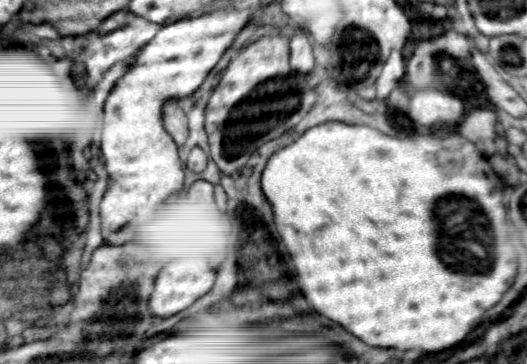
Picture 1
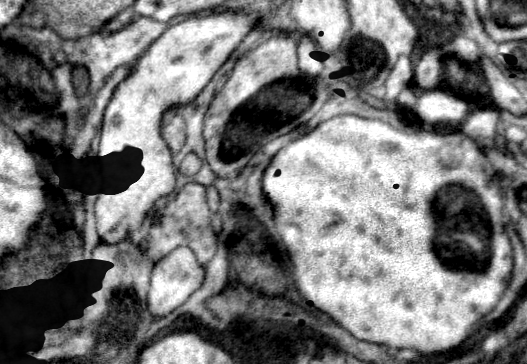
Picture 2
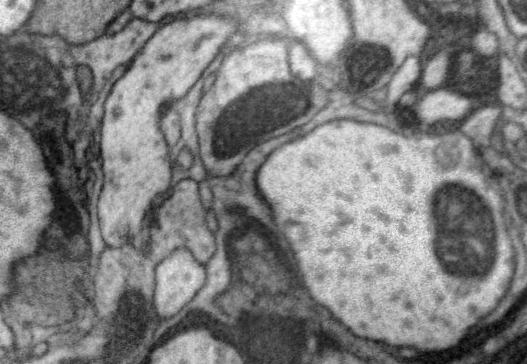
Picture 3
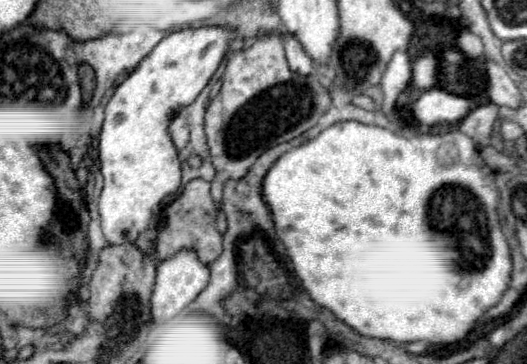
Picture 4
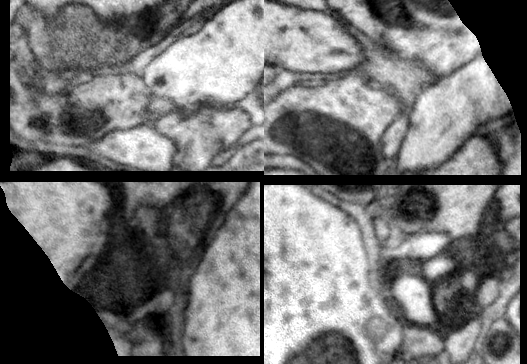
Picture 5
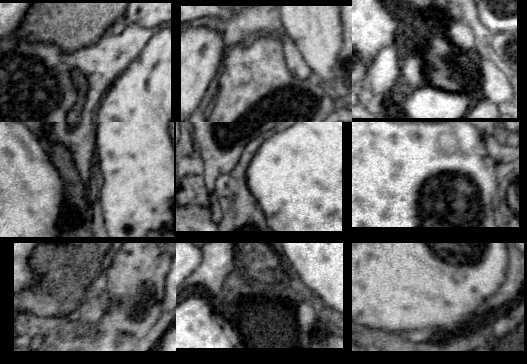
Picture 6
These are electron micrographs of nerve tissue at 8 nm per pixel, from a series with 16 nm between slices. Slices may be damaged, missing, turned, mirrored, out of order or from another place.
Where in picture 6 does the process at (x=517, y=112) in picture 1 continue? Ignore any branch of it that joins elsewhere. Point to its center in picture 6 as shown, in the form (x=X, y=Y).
(x=497, y=88)

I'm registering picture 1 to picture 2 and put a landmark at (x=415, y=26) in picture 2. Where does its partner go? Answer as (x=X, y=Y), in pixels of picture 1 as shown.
(x=407, y=18)

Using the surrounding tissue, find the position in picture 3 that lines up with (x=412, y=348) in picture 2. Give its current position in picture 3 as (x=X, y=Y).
(x=410, y=347)

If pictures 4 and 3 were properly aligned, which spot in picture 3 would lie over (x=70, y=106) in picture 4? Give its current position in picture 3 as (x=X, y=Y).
(x=70, y=102)

